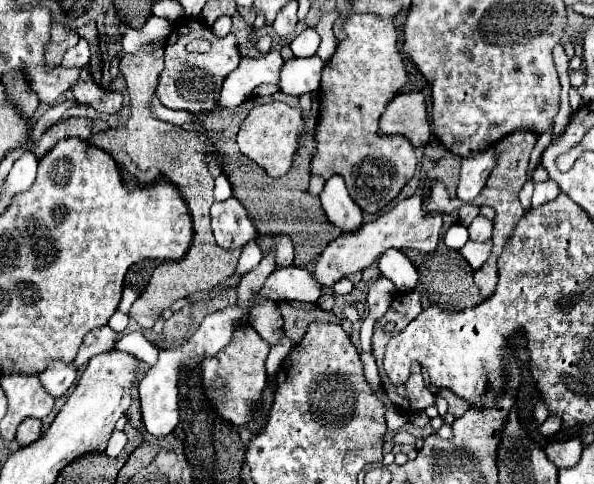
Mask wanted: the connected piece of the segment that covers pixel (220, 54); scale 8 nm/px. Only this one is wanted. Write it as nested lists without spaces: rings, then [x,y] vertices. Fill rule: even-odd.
[[[183,17],[175,23],[175,29],[167,37],[165,45],[165,69],[159,77],[159,87],[157,87],[157,97],[159,101],[169,107],[169,109],[185,109],[185,111],[209,111],[213,105],[217,105],[219,95],[197,95],[199,85],[201,89],[221,89],[223,79],[239,65],[239,51],[235,45],[235,35],[229,33],[227,37],[219,39],[215,37],[199,19],[189,19]],[[195,37],[207,39],[211,43],[211,49],[207,53],[187,53],[185,45],[193,41]],[[163,81],[171,81],[171,85],[163,85]]]

